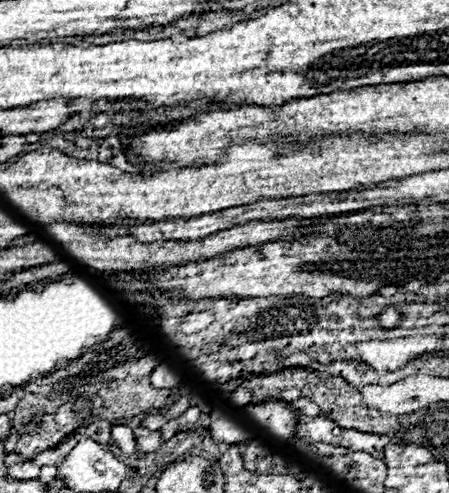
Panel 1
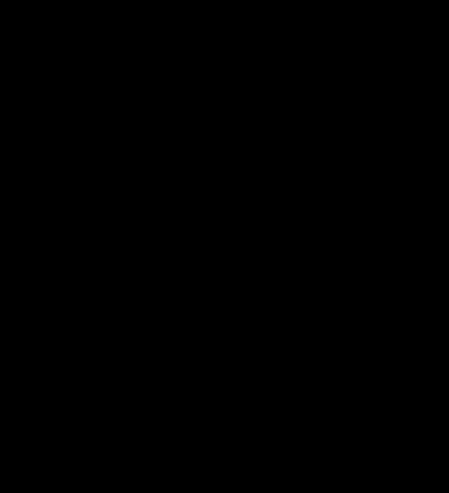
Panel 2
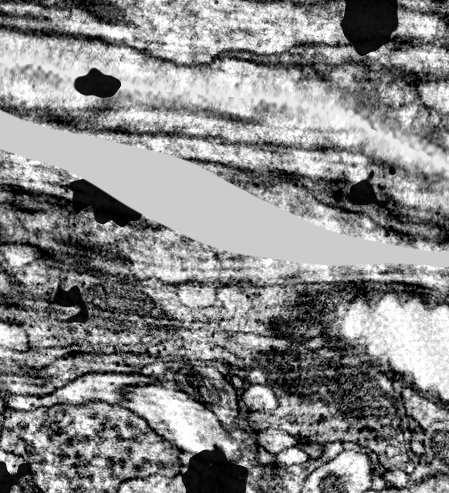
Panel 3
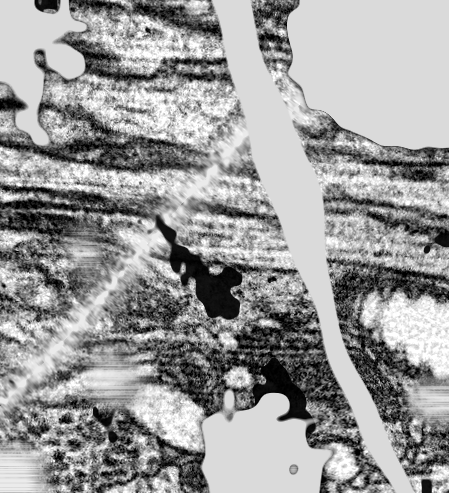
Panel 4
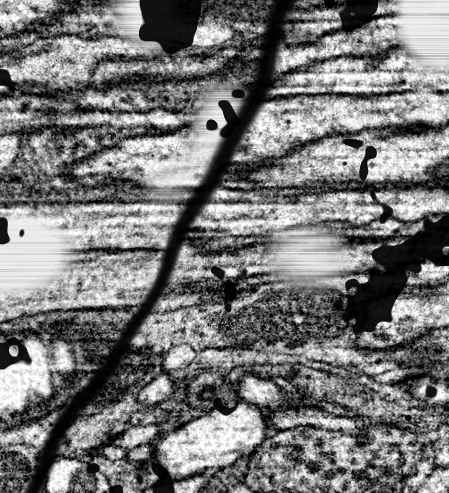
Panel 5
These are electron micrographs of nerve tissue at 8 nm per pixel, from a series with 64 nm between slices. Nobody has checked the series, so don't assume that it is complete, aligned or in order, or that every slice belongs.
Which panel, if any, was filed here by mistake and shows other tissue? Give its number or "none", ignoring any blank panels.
none

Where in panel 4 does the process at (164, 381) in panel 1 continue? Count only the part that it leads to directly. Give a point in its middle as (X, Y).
(238, 378)

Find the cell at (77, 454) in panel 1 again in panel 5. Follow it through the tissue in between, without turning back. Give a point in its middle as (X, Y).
(76, 490)

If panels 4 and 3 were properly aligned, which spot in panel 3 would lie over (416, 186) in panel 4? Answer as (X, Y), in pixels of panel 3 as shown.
(423, 188)

